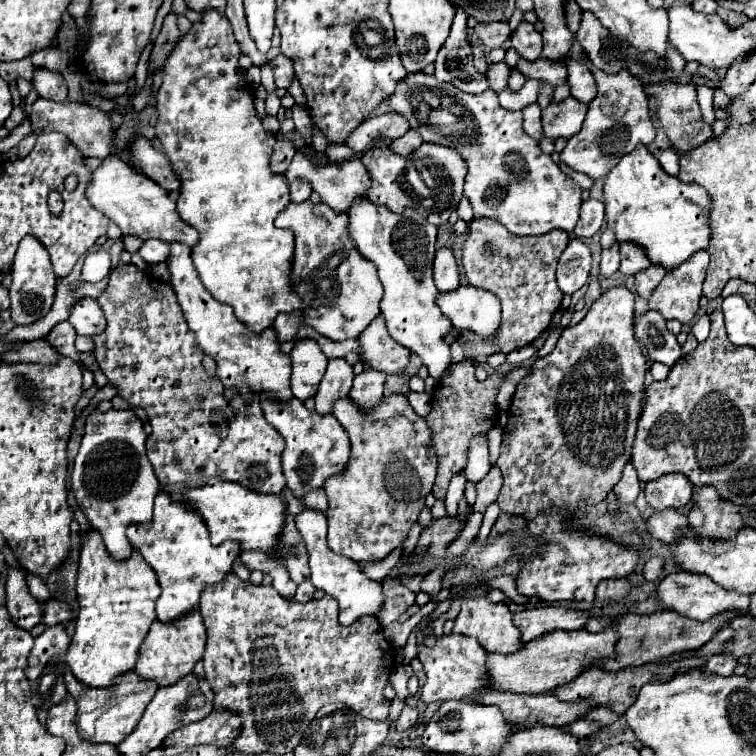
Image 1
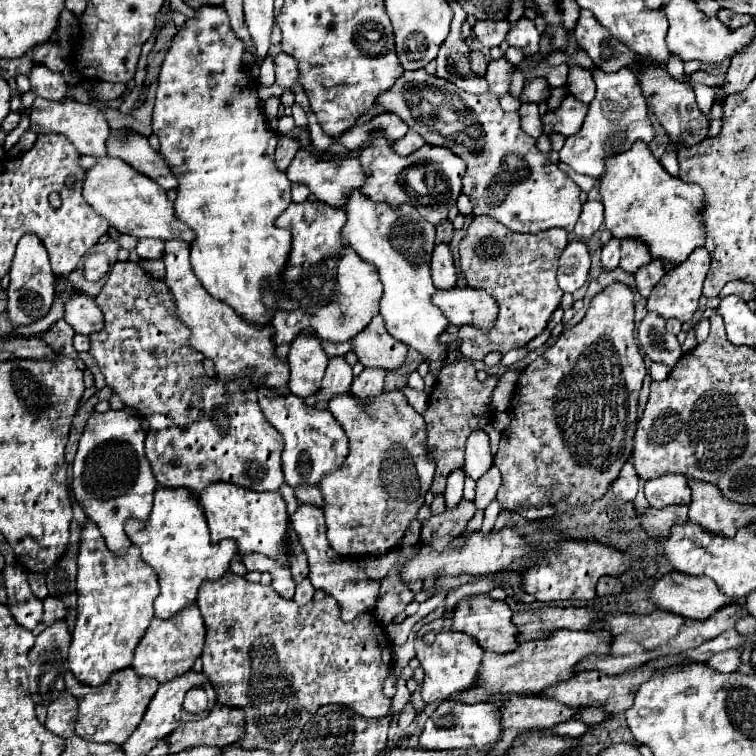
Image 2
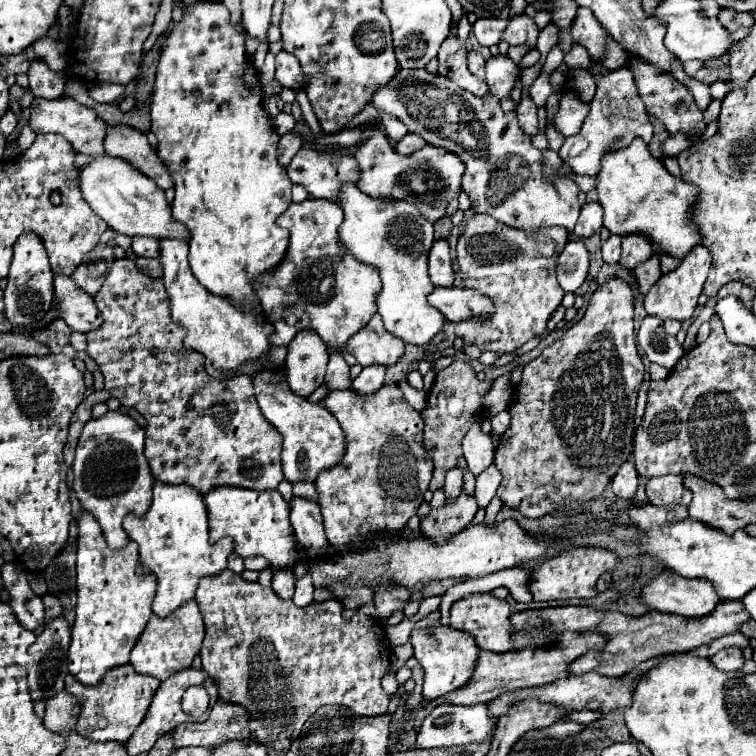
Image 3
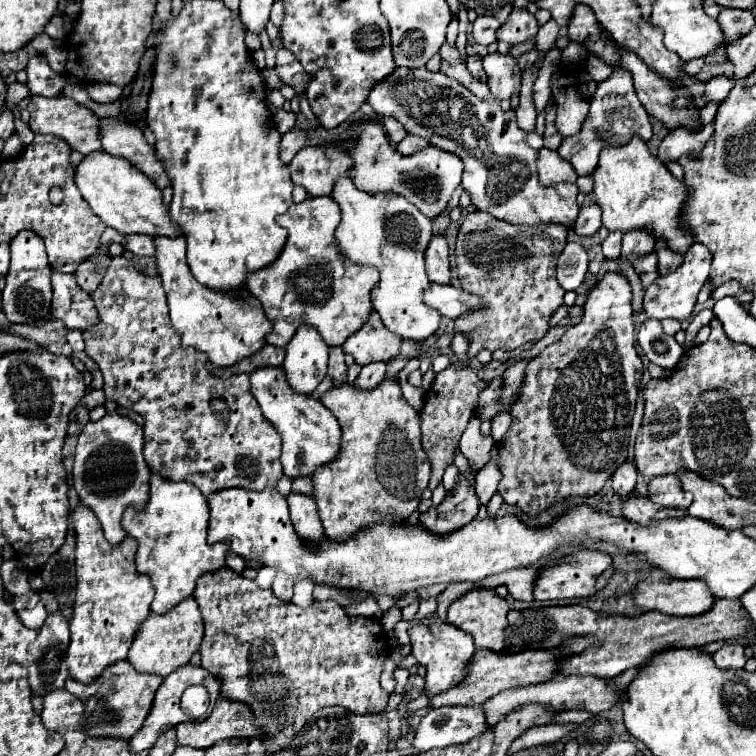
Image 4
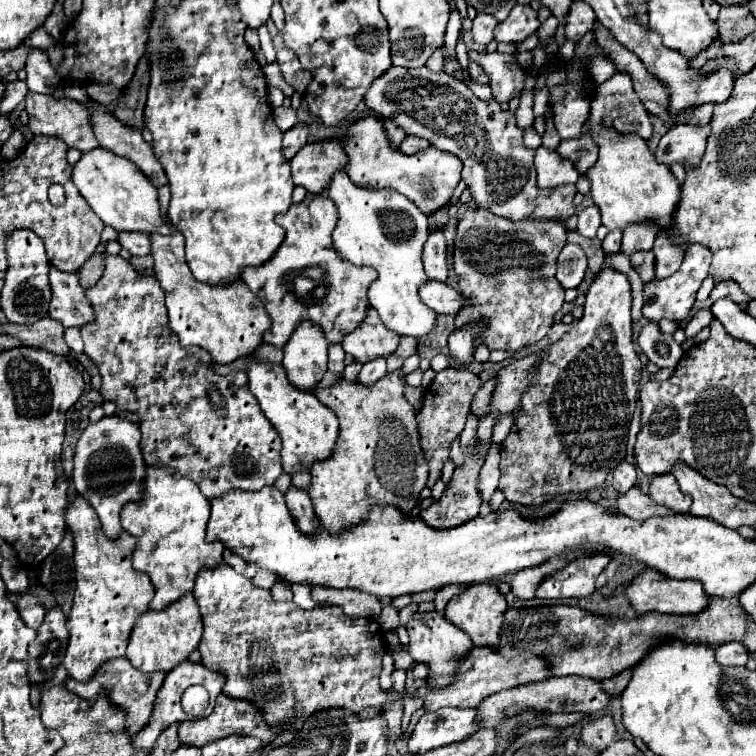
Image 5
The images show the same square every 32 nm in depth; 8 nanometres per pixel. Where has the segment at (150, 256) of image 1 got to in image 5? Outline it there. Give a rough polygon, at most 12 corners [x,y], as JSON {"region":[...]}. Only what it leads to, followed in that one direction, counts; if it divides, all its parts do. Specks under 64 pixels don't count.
{"region":[[120,232],[118,242],[132,256],[150,254],[148,234]]}

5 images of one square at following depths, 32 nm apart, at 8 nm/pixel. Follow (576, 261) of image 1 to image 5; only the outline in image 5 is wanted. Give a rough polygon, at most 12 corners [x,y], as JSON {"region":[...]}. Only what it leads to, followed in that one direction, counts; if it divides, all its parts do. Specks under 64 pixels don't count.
{"region":[[566,244],[556,278],[562,288],[578,288],[588,260],[580,244]]}

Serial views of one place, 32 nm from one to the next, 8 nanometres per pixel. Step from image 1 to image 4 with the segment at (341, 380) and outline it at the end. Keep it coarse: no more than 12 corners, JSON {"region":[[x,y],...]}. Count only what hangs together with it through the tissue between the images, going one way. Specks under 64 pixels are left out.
{"region":[[330,348],[328,374],[334,386],[348,384],[344,352]]}

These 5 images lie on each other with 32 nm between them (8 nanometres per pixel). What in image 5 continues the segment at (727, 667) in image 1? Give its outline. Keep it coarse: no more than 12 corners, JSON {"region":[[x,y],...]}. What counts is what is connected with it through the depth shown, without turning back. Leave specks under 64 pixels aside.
{"region":[[722,644],[716,650],[720,666],[744,666],[748,650],[742,644]]}

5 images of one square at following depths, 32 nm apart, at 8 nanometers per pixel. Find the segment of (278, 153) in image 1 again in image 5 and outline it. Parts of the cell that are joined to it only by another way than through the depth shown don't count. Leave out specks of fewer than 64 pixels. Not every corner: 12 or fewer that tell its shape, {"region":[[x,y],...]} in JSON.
{"region":[[298,124],[284,132],[282,156],[292,156],[306,144],[308,126]]}

